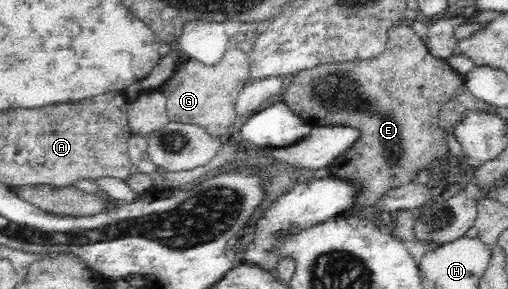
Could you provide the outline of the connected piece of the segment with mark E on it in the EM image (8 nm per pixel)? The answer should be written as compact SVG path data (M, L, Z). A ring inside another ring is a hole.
M400 26L389 30L385 50L375 58L355 59L349 62L321 62L313 68L301 70L284 80L281 92L283 102L297 116L313 127L343 126L359 131L351 156L337 156L329 162L329 177L353 187L355 208L373 205L375 200L391 188L397 188L413 178L413 174L435 158L448 154L449 147L441 135L440 114L445 104L463 85L463 78L453 70L446 59L433 56L423 39L411 27Z

